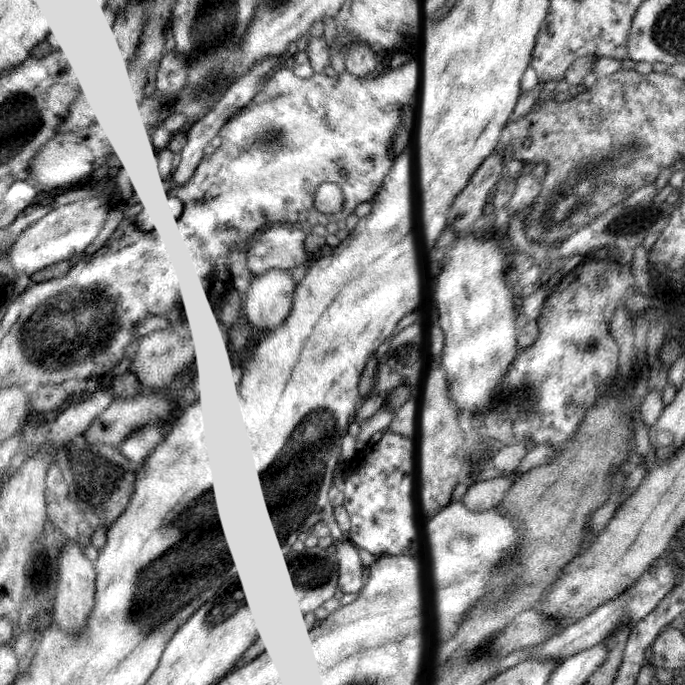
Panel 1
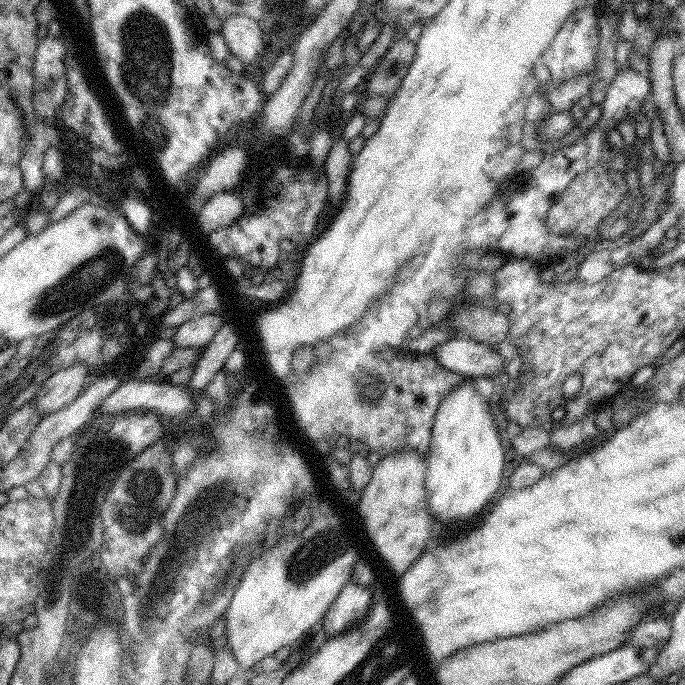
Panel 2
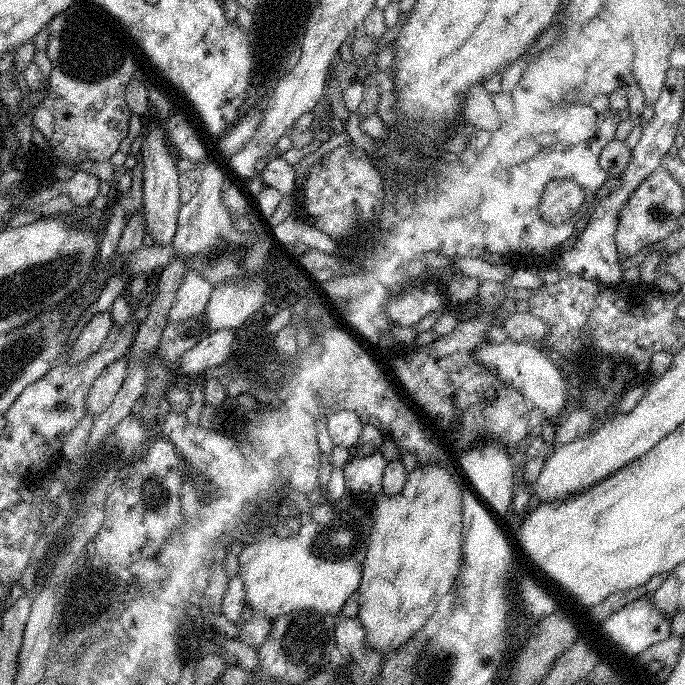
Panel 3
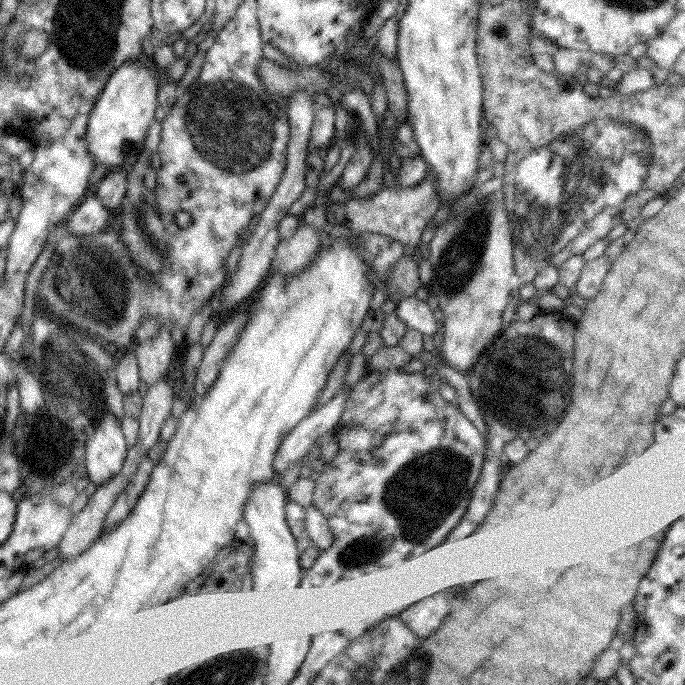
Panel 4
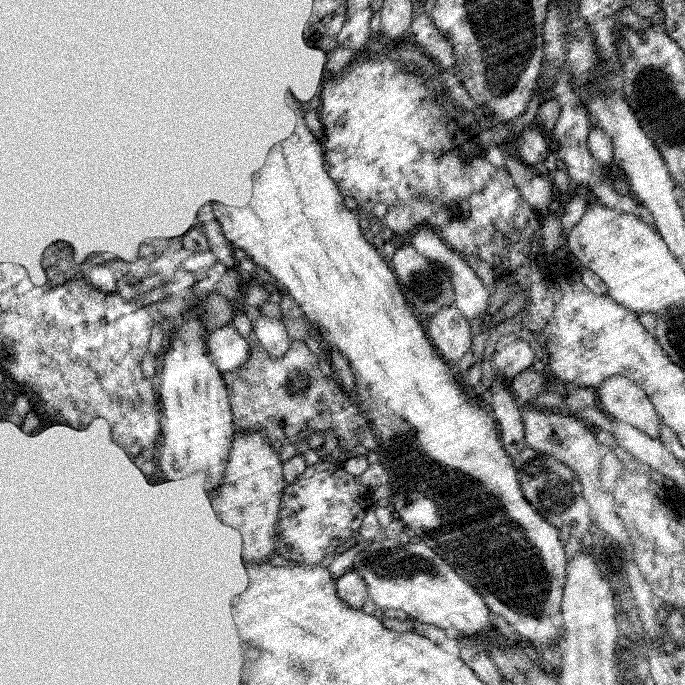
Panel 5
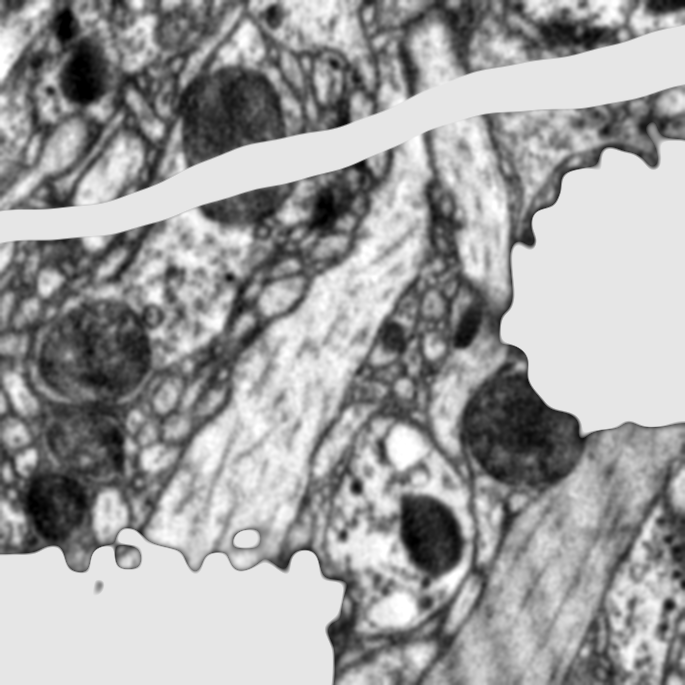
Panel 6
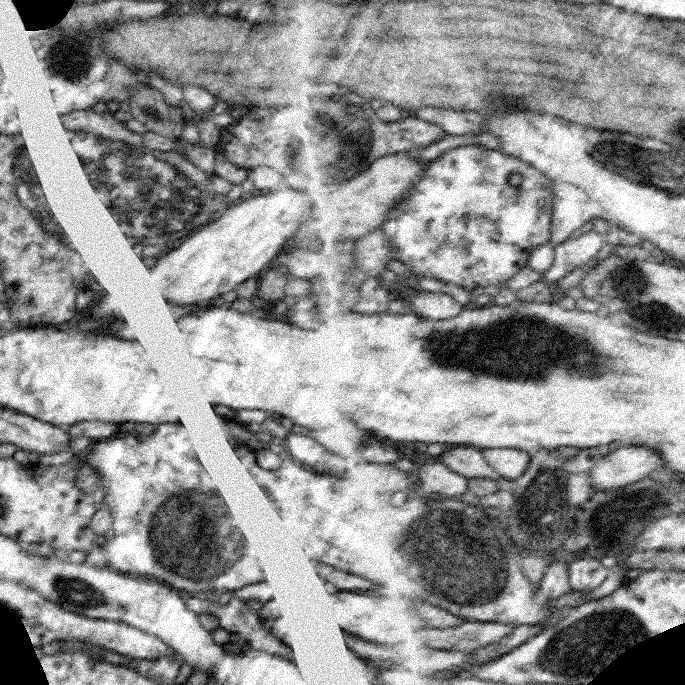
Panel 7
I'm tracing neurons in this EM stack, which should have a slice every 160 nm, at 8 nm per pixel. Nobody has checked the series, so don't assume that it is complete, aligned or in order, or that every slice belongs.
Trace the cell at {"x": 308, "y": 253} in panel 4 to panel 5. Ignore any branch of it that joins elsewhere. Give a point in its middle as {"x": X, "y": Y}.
{"x": 448, "y": 333}

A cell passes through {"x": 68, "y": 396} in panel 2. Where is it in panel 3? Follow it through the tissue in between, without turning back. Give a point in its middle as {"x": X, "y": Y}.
{"x": 92, "y": 339}

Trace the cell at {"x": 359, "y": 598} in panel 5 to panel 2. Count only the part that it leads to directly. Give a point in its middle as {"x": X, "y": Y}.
{"x": 348, "y": 608}

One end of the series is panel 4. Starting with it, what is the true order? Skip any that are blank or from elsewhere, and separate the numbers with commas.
4, 6, 7, 1, 5, 2, 3

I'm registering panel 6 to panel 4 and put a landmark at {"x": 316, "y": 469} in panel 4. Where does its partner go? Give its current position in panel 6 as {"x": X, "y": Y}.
{"x": 336, "y": 494}

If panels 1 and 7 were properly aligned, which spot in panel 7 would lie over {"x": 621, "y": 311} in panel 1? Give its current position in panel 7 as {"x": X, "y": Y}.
{"x": 238, "y": 106}

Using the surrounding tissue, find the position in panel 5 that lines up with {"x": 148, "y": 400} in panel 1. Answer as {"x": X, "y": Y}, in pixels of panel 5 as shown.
{"x": 516, "y": 396}

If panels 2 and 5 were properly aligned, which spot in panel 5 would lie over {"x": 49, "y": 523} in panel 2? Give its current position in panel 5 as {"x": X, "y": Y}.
{"x": 629, "y": 511}

